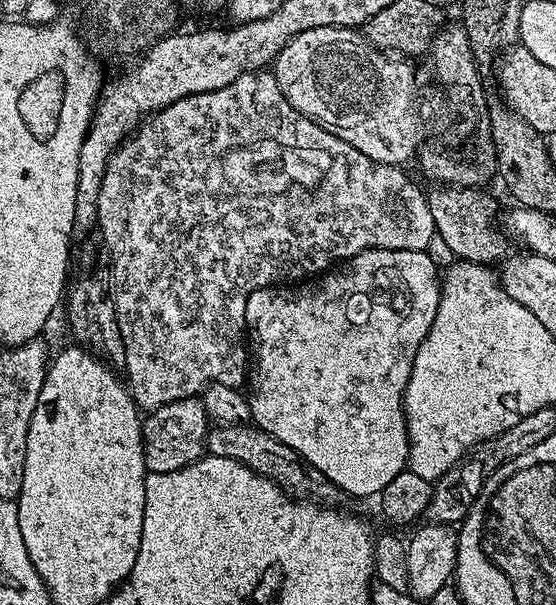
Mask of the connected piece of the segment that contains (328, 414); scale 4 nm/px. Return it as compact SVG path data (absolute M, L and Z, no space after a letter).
M370 248L356 256L350 256L338 266L322 273L318 278L296 283L294 286L272 286L253 290L245 306L247 319L246 335L249 337L249 352L253 357L253 380L255 389L249 392L251 420L254 427L265 430L274 440L289 446L306 464L311 464L329 482L338 486L340 492L351 496L378 497L401 474L409 464L409 445L407 444L407 423L403 413L403 395L413 370L413 358L437 318L437 306L441 291L441 268L435 265L430 251L424 250L385 250Z

